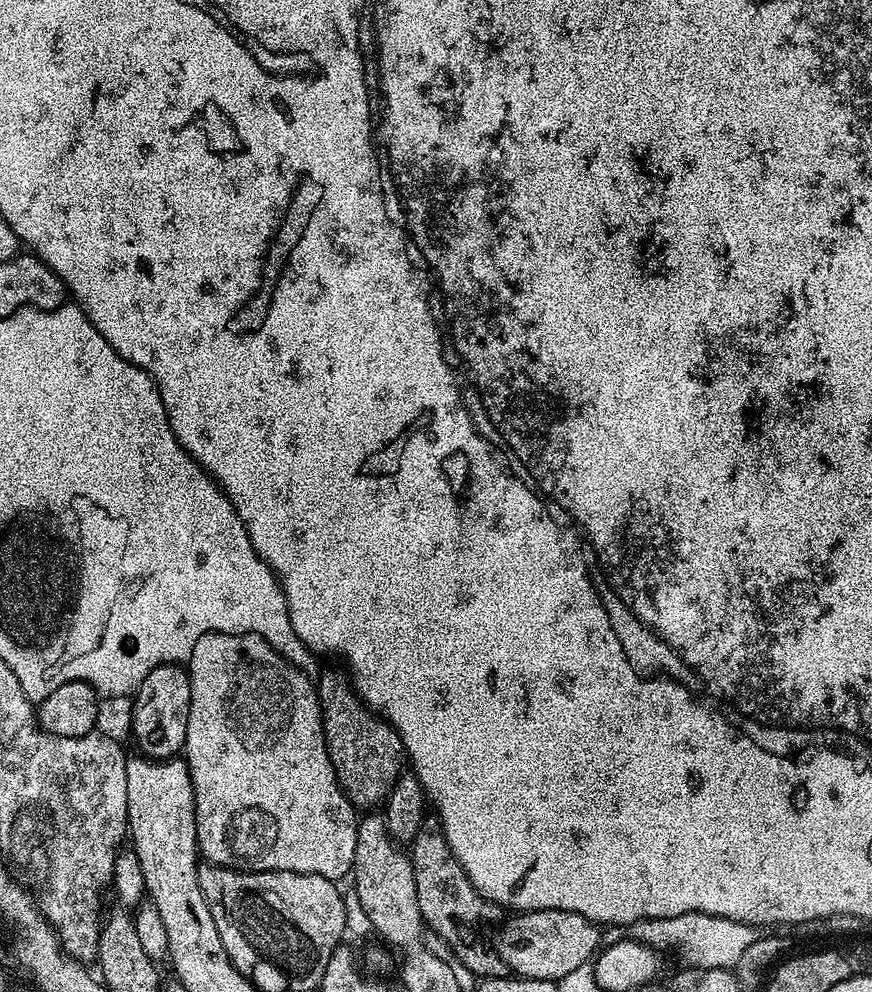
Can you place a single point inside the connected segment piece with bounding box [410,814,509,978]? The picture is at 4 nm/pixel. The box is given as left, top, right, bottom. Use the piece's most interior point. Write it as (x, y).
(450, 905)

